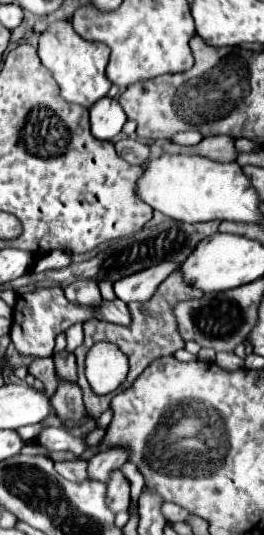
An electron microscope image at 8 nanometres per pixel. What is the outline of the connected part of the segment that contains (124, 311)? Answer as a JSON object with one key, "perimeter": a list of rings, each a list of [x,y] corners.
{"perimeter":[[[114,300],[114,302],[102,302],[102,306],[98,308],[98,318],[112,322],[112,324],[130,324],[132,316],[128,312],[128,306],[122,300]]]}

